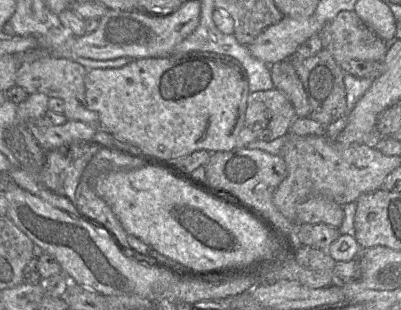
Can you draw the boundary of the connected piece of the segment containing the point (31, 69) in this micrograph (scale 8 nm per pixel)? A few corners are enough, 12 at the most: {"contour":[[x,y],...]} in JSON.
{"contour":[[62,57],[20,63],[16,85],[64,101],[68,120],[100,128],[81,64]]}

